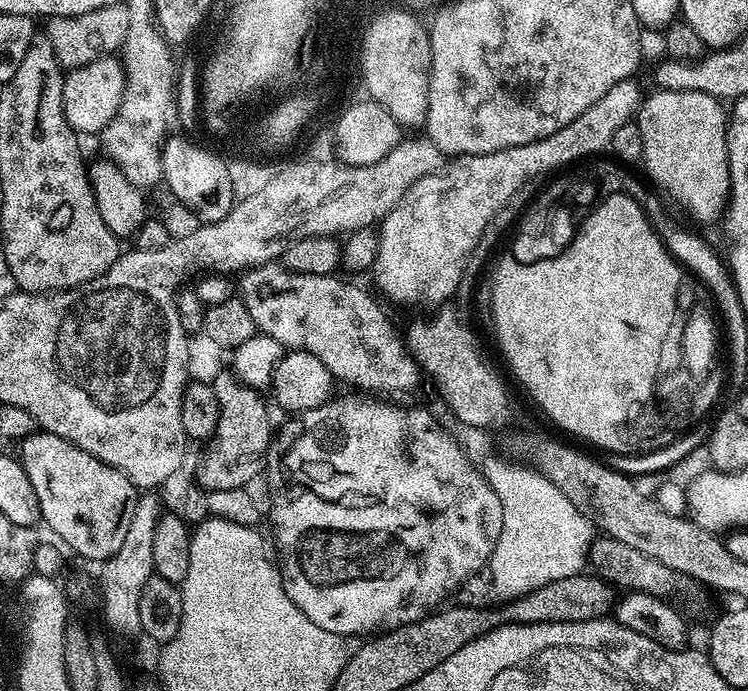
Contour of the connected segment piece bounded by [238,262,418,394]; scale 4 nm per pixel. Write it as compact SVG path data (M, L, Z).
M283 263L259 264L247 269L238 280L238 297L250 312L255 327L263 335L276 339L284 350L303 350L314 354L326 370L330 370L333 381L353 384L353 389L367 390L372 394L404 392L416 384L418 369L415 360L408 355L405 341L396 334L380 304L364 288L339 280L339 275L319 276L290 272Z

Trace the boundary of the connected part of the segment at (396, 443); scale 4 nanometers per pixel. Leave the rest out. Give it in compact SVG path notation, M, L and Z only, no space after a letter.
M352 394L356 396L340 396L328 400L322 406L318 406L314 410L306 410L298 412L287 417L288 421L284 425L275 429L272 445L268 447L268 458L266 461L266 477L268 476L268 492L272 495L272 532L276 535L276 548L280 551L280 560L278 556L278 567L280 577L284 583L286 594L290 594L290 602L294 602L294 606L298 606L298 610L302 610L302 614L306 614L306 618L310 618L310 622L314 622L314 626L322 626L322 630L330 630L330 634L338 634L345 638L351 636L364 636L360 638L368 638L373 634L381 632L389 632L395 628L401 628L407 624L413 624L419 620L423 620L433 610L439 609L445 603L444 599L455 590L459 584L464 584L480 567L487 565L492 558L492 552L496 548L498 538L502 534L502 502L498 502L498 494L490 486L490 482L485 478L483 472L476 467L471 455L451 436L450 433L444 432L444 428L427 412L424 408L403 408L400 404L387 404L387 399L377 398L372 394Z

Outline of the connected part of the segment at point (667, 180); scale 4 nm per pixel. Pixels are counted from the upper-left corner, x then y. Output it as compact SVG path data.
M690 90L653 93L643 97L634 117L642 130L642 167L648 171L647 179L657 189L665 188L686 211L692 212L694 219L719 221L732 191L725 105L710 94Z

